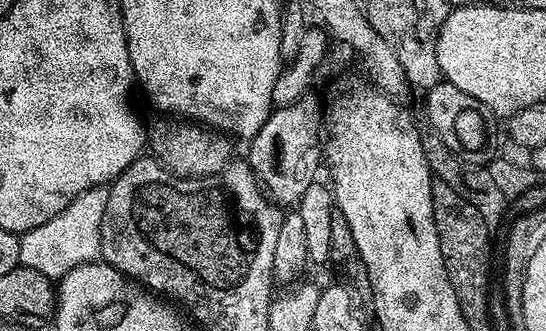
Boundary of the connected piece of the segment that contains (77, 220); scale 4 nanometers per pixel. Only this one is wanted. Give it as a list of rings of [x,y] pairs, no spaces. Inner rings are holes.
[[[107,188],[86,191],[78,195],[74,203],[70,203],[62,212],[54,215],[54,219],[42,223],[42,227],[34,227],[19,234],[20,265],[25,269],[38,271],[49,279],[59,279],[74,271],[74,267],[82,267],[97,260],[100,257],[102,215],[106,211],[107,198]]]

